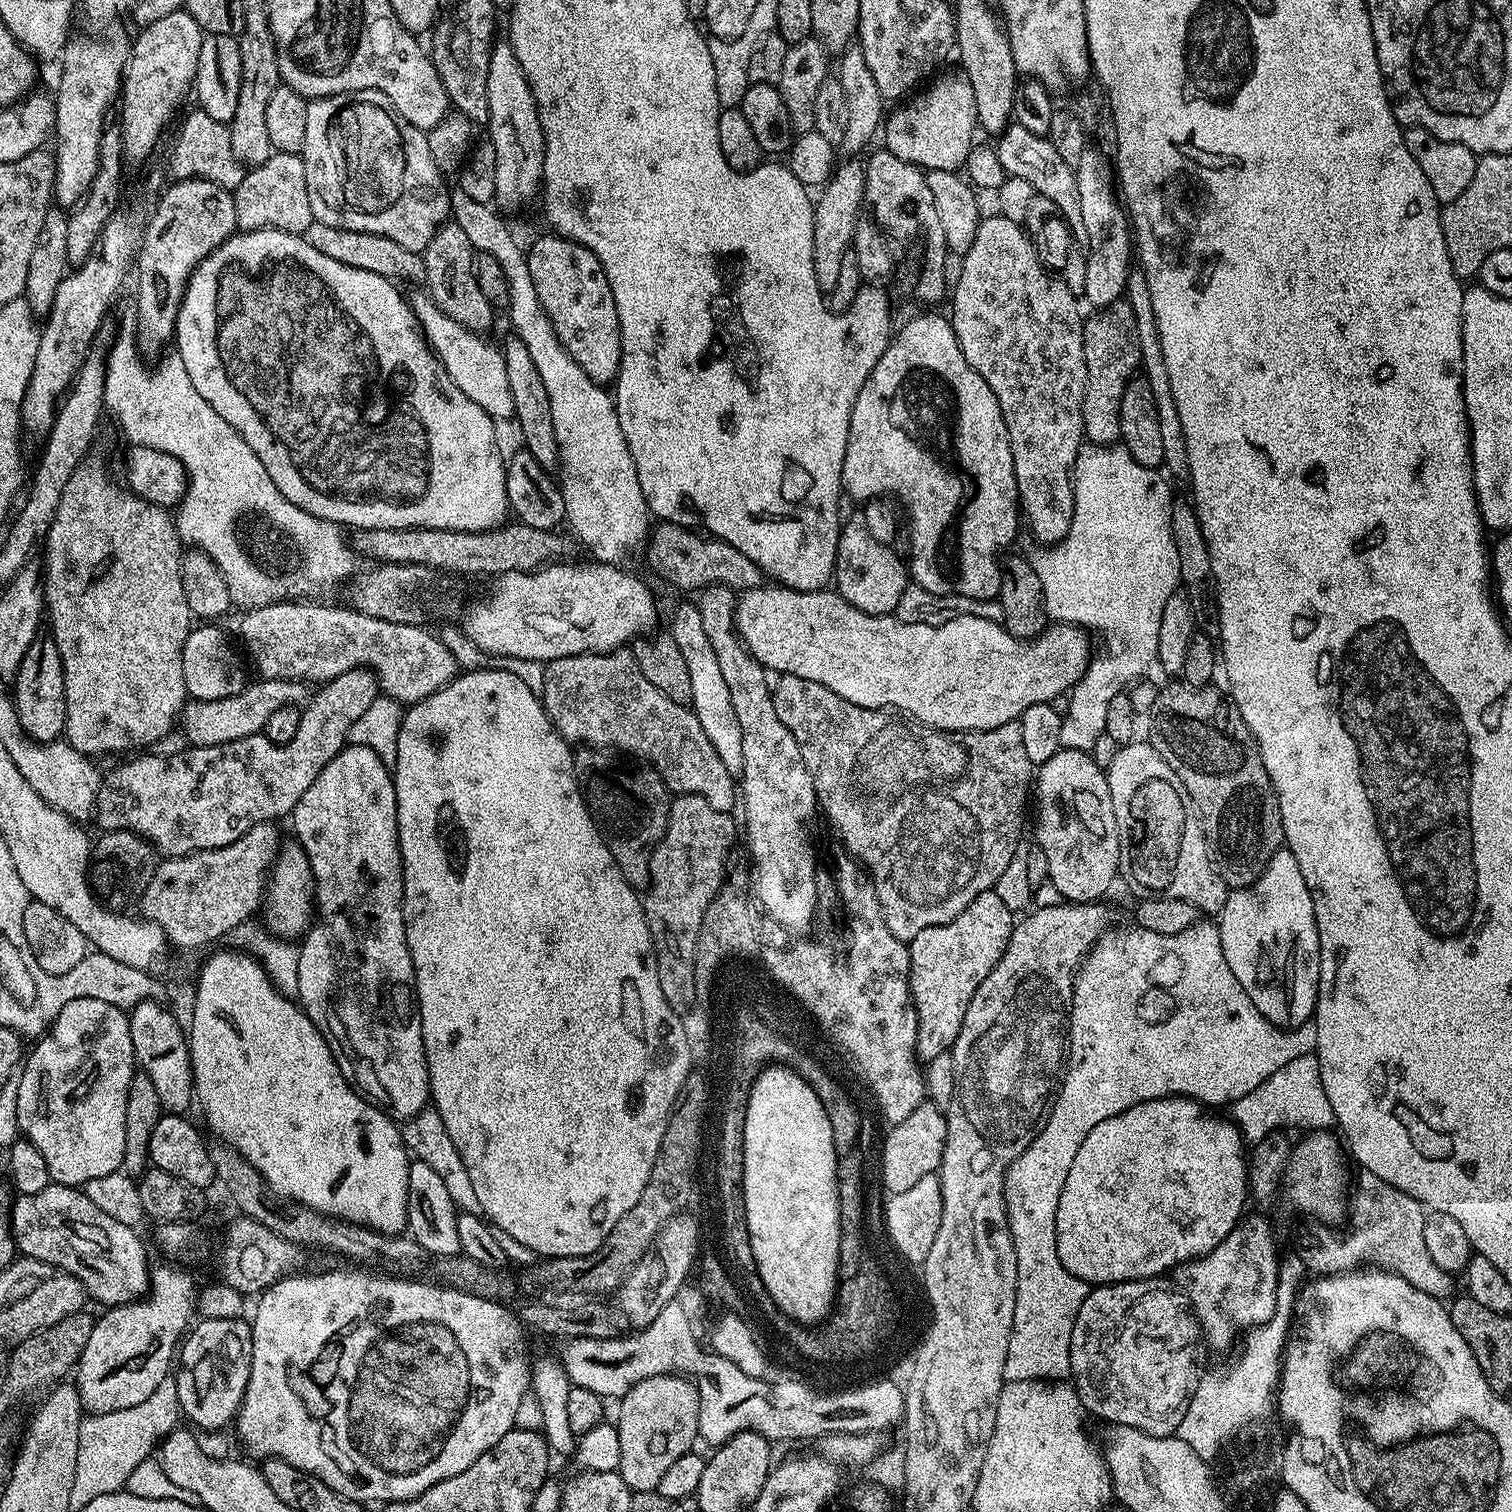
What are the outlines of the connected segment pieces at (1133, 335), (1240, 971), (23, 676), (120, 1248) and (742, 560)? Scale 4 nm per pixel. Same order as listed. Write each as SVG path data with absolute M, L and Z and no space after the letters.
M1124 298L1115 300L1114 303L1091 314L1092 317L1084 320L1084 435L1094 444L1115 445L1120 440L1122 394L1126 394L1128 381L1137 375L1140 368L1138 322L1134 322L1134 310L1130 310L1128 301Z
M1281 846L1270 858L1266 870L1258 877L1249 888L1233 888L1226 898L1226 906L1218 914L1218 927L1222 938L1222 954L1226 954L1226 966L1234 970L1234 978L1242 982L1242 990L1250 994L1250 1002L1258 1006L1258 1014L1266 1018L1276 1028L1291 1030L1309 1023L1313 1019L1318 998L1318 978L1320 977L1320 939L1318 938L1318 926L1314 918L1314 902L1310 898L1310 890L1306 890L1306 878L1302 878L1302 870L1298 870L1298 858L1286 846Z
M37 638L26 650L22 666L14 681L14 703L16 713L28 736L33 736L41 744L59 740L64 736L66 722L66 690L64 689L64 667L58 654L58 646L51 638Z
M50 1183L33 1196L17 1195L12 1205L12 1234L20 1256L29 1256L47 1264L66 1270L78 1282L82 1282L85 1293L98 1303L108 1305L130 1304L147 1297L150 1287L150 1263L148 1252L140 1241L139 1231L110 1218L110 1214L98 1210L90 1198L79 1188L67 1188L64 1184Z
M657 523L651 529L647 552L649 566L684 592L695 593L709 584L725 584L741 593L749 588L761 587L762 584L760 568L754 562L750 562L750 558L746 558L742 550L730 546L725 540L705 538L699 531L684 528L680 524Z

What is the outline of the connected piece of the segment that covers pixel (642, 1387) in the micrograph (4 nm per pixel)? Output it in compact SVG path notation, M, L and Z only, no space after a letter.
M651 1376L619 1397L618 1404L620 1413L614 1423L618 1430L620 1477L633 1492L655 1492L666 1469L682 1454L693 1451L692 1443L697 1443L702 1419L698 1390L687 1376Z

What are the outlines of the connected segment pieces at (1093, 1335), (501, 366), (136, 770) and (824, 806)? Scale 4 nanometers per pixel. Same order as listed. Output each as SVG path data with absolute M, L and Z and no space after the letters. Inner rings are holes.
M1130 1280L1093 1287L1082 1302L1082 1310L1078 1310L1078 1318L1074 1318L1074 1334L1070 1334L1071 1379L1085 1413L1093 1412L1109 1425L1130 1426L1151 1436L1170 1436L1179 1429L1202 1375L1202 1333L1196 1312L1188 1297L1170 1284L1168 1288L1164 1280Z
M420 290L410 296L412 312L416 315L416 323L424 334L433 354L440 360L440 365L450 374L450 382L475 402L482 406L486 414L491 416L493 421L511 421L514 417L514 398L510 394L510 382L506 378L506 362L503 351L492 344L487 344L481 333L471 332L466 326L454 322L450 314L446 314L437 306L428 295L427 291Z
M355 668L354 670L346 670L346 674L338 674L334 679L319 685L320 690L316 697L309 699L303 705L300 713L300 721L298 722L298 734L294 734L294 738L290 738L290 742L285 744L275 744L270 742L270 738L266 738L262 734L247 736L246 738L238 738L234 742L226 742L225 744L215 744L214 746L202 746L197 748L189 746L184 751L174 754L173 756L158 756L155 754L136 754L125 764L120 764L112 773L105 775L100 782L100 790L96 795L96 810L94 813L95 823L101 824L104 832L113 832L114 830L130 830L134 834L138 834L143 840L149 840L153 848L161 857L170 856L188 856L191 852L201 852L202 850L210 850L211 848L221 848L222 846L230 846L230 842L234 842L238 838L242 838L242 834L246 834L246 830L250 830L250 826L258 826L267 820L279 821L279 816L284 818L291 817L294 806L298 806L298 798L302 798L302 794L306 794L306 790L310 790L310 782L314 782L314 778L318 778L318 774L322 774L322 770L326 766L326 762L330 762L330 758L334 758L349 743L348 735L354 725L361 723L365 719L364 716L372 708L376 696L381 695L380 683L377 682L376 676L368 668Z
M781 675L777 680L780 681L775 681L772 690L774 710L778 710L782 726L786 726L790 734L794 734L794 742L798 742L802 750L802 762L806 762L806 770L812 779L819 811L823 815L825 812L829 822L836 827L836 832L848 851L845 853L859 861L867 872L882 908L882 918L886 920L886 926L890 928L890 934L894 934L894 938L910 942L918 934L922 934L922 930L945 924L962 914L962 910L966 910L966 906L970 906L970 902L974 902L978 894L995 889L998 874L1006 870L1010 858L1014 858L1017 848L1021 847L1020 831L1024 828L1024 803L1027 802L1028 796L1030 800L1030 789L1034 784L1034 765L1026 756L1019 723L1013 722L985 732L940 732L908 718L897 718L879 708L854 706L854 702L846 702L846 698L834 694L834 690L826 690L826 686L810 682L806 678Z

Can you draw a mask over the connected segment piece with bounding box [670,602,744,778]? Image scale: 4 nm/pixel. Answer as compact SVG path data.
M695 603L680 604L672 612L672 641L678 646L682 659L686 661L686 671L690 674L691 709L702 722L702 730L706 730L706 738L710 738L710 746L718 750L718 758L722 758L722 766L733 778L743 777L742 766L742 726L738 726L738 718L734 714L734 706L730 703L730 690L722 678L722 670L718 667L718 658L714 655L714 646L710 646L710 638L706 638L706 629L702 626L702 614L698 614Z

